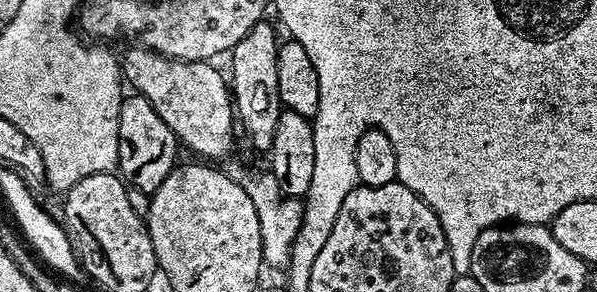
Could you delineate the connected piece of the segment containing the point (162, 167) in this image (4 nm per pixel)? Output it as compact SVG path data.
M135 92L129 93L120 103L120 119L118 120L118 174L128 186L138 188L151 195L158 189L166 176L178 165L176 146L178 140L174 132L154 112L150 100L146 100Z

